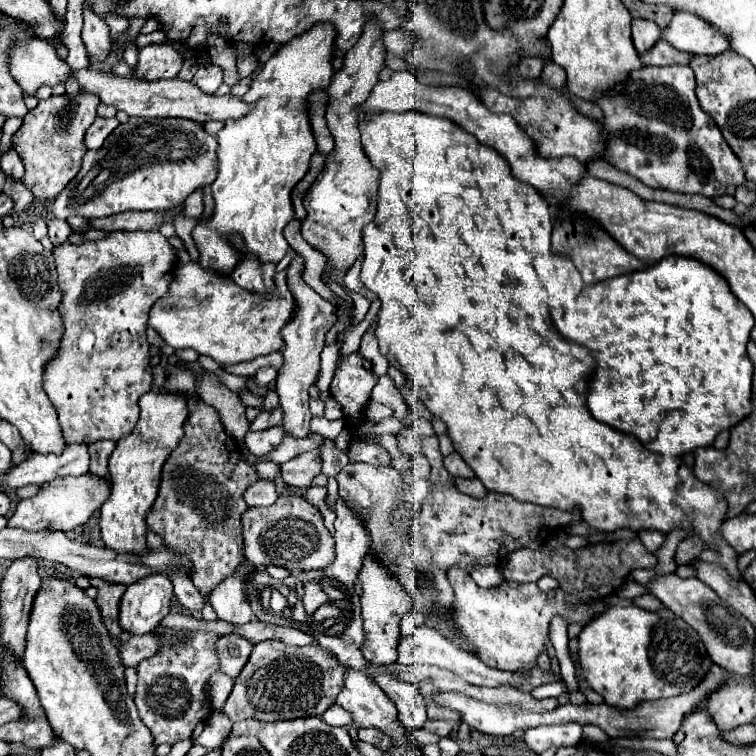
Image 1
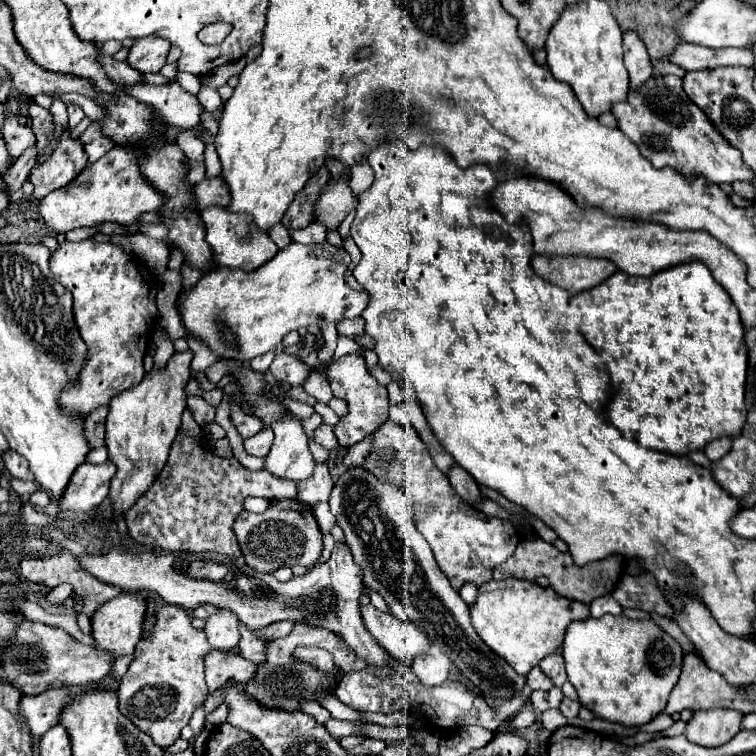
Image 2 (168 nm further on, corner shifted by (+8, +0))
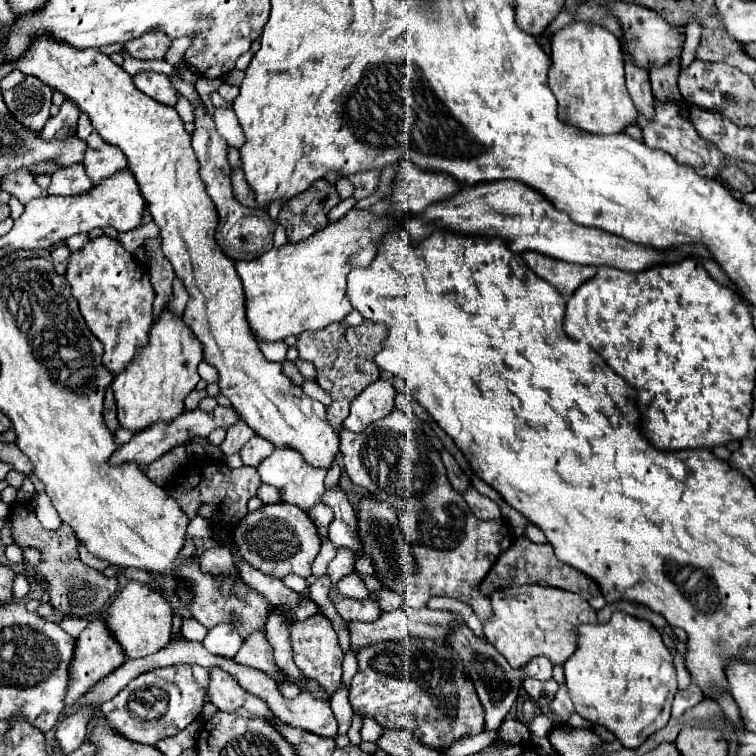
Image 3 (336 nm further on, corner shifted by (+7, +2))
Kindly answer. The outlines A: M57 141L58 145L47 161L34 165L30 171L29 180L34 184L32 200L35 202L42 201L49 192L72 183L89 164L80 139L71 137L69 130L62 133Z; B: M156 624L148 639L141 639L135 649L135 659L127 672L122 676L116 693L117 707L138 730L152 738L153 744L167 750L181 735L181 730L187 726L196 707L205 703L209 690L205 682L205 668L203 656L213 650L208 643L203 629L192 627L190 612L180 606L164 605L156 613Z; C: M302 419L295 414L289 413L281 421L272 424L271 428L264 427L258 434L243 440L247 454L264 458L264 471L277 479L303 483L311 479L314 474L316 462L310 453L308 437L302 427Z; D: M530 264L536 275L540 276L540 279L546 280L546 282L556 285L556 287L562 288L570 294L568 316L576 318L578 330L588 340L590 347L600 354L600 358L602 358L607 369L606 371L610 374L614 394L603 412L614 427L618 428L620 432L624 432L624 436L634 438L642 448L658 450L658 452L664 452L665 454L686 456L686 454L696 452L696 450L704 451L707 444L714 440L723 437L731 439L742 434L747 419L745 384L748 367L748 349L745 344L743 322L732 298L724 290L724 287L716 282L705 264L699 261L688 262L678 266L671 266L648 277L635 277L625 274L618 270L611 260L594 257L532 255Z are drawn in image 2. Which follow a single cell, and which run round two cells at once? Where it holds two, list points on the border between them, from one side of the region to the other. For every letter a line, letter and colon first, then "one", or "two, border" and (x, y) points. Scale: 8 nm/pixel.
A: one
B: one
C: two, border (271, 428), (274, 437), (265, 458)
D: two, border (617, 269), (600, 283), (588, 289), (583, 289), (571, 297)

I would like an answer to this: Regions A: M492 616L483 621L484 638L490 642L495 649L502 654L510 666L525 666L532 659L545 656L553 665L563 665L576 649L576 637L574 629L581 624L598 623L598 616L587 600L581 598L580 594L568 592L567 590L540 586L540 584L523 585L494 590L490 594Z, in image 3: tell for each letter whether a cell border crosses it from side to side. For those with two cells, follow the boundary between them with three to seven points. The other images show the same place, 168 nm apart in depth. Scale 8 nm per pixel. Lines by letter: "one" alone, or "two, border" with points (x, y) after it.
A: one

